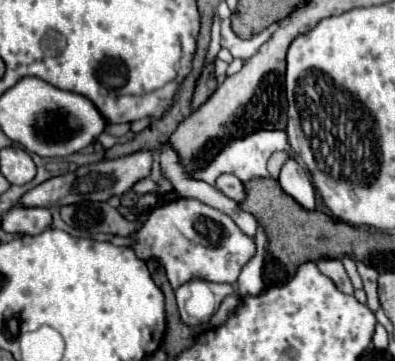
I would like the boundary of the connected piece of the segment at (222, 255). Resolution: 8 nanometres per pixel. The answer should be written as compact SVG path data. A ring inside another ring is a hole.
M174 199L156 207L146 225L132 237L136 239L136 245L132 247L140 259L156 257L164 263L168 281L174 289L192 279L236 283L242 267L256 253L254 237L242 233L226 213L198 199Z

